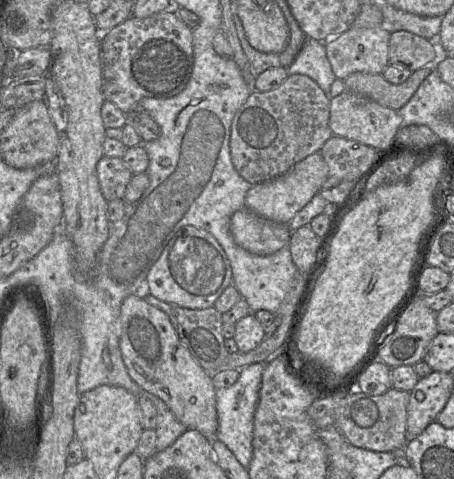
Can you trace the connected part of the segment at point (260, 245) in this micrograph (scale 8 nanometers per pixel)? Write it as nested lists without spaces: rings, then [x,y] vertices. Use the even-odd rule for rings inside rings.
[[[247,208],[231,216],[230,231],[237,245],[260,256],[274,254],[289,245],[292,235],[287,224],[263,218]]]

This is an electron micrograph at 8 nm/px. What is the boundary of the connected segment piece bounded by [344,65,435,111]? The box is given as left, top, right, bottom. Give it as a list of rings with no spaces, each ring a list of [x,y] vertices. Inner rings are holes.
[[[427,65],[412,73],[402,84],[388,82],[382,74],[355,72],[345,80],[346,90],[368,97],[384,107],[399,111],[416,93],[422,82],[435,69]]]

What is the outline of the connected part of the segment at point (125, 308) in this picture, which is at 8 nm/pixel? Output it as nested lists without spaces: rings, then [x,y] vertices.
[[[136,294],[126,297],[121,305],[119,346],[128,374],[136,384],[163,400],[187,429],[216,439],[218,416],[212,377],[180,341],[166,313]]]

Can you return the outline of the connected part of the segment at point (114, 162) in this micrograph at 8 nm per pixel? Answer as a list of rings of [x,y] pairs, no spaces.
[[[103,156],[96,167],[100,189],[107,202],[124,199],[132,172],[119,157]]]

